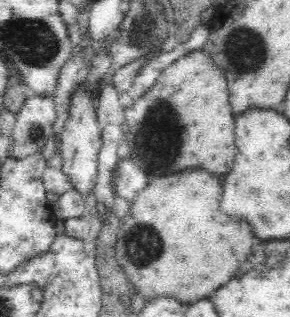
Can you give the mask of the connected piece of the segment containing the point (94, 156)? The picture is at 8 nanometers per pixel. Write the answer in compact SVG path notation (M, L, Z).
M78 88L78 91L72 94L69 119L63 124L58 148L61 154L61 169L70 182L71 189L86 198L93 196L96 190L100 152L104 146L102 127L98 122L95 107L96 101L85 90Z

